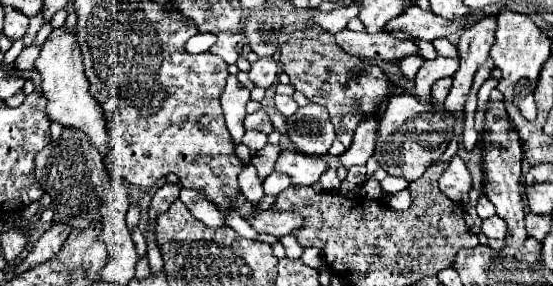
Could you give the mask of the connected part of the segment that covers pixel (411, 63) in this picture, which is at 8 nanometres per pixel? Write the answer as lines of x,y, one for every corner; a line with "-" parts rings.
414,55
414,57
404,57
398,65
400,65
400,71
402,71
402,75
404,75
406,79
414,79
414,75
418,73
418,69
420,69
420,65
422,65
424,61
426,61
424,57

